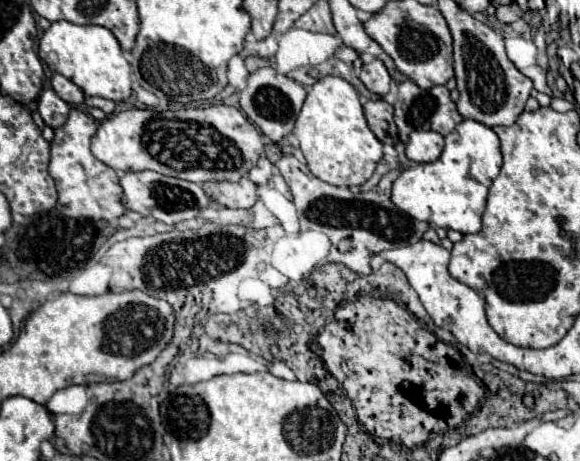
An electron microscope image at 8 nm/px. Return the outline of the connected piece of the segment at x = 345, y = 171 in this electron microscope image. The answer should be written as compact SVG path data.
M322 77L308 89L294 135L312 175L336 187L364 185L384 155L382 141L374 137L364 119L358 91L342 77Z

